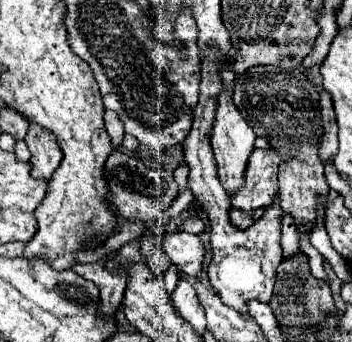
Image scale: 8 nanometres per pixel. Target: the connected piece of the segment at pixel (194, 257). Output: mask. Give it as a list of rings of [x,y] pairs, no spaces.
[[[174,232],[166,236],[166,252],[180,272],[198,278],[204,262],[204,244],[200,236],[188,232]]]

